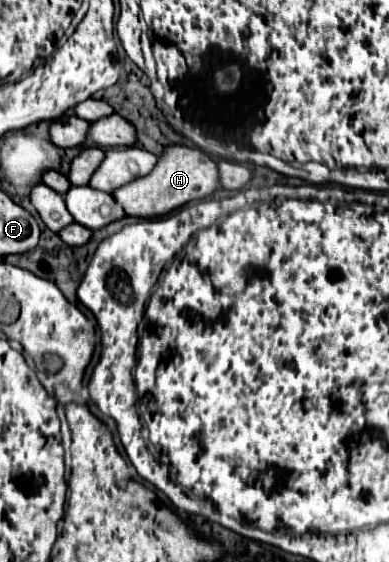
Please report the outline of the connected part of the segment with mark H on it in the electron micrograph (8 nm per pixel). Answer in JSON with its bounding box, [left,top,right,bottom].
[113,145,219,217]

